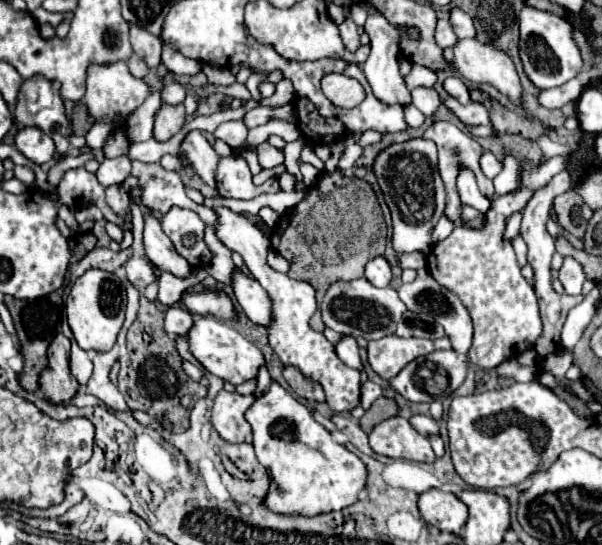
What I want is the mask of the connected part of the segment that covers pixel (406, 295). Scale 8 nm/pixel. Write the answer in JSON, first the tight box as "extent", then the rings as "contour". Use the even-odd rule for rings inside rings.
{"extent":[398,269,472,353],"contour":[[[418,269],[418,277],[412,283],[406,283],[398,289],[400,299],[406,303],[406,307],[414,313],[428,313],[432,315],[446,331],[446,335],[452,341],[452,349],[458,353],[468,353],[472,347],[472,317],[468,313],[468,309],[464,307],[464,303],[460,301],[460,297],[448,289],[444,289],[442,285],[436,283],[436,279],[428,273],[428,269]]]}

